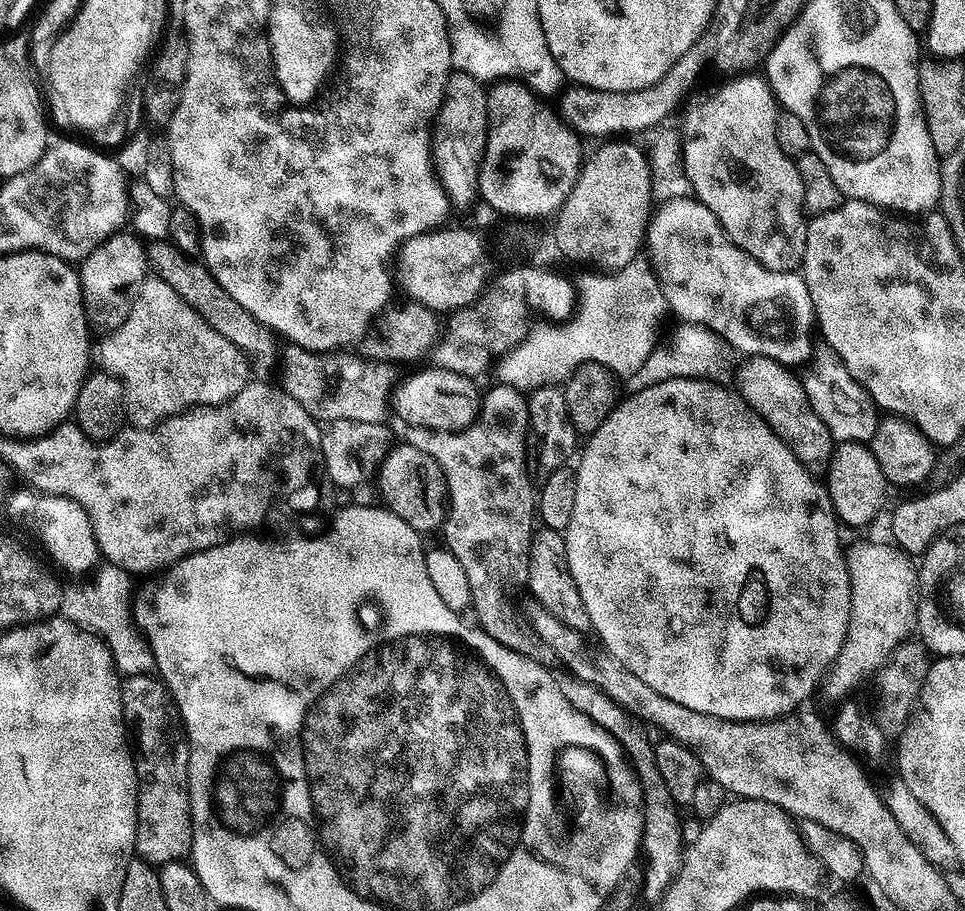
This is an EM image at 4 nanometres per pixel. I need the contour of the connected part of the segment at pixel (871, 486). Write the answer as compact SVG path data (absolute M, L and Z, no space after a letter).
M837 443L828 459L826 475L826 495L831 511L841 525L849 524L852 528L860 528L879 514L880 507L884 504L886 481L868 444Z

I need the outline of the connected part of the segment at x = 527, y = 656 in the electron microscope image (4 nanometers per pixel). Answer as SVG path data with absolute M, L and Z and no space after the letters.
M496 382L493 383L493 388L483 393L482 396L482 415L477 419L475 424L468 428L464 428L461 432L435 432L429 428L422 426L414 426L413 424L404 424L404 436L402 436L403 443L414 446L414 450L422 450L422 454L430 454L430 458L434 458L434 462L438 462L438 466L444 475L444 486L446 489L446 515L442 525L442 533L444 532L444 540L442 540L443 547L447 548L450 554L454 554L454 558L458 558L458 562L462 562L462 570L466 570L466 578L470 578L470 586L472 587L472 603L471 607L476 608L476 616L478 619L478 626L490 638L494 638L494 642L498 642L502 646L506 646L509 652L516 652L525 660L533 660L535 664L545 670L552 670L552 667L557 667L558 661L554 650L550 650L550 646L546 646L539 638L533 634L532 629L525 624L521 617L512 609L510 601L504 598L504 587L507 584L523 585L528 579L528 555L530 554L530 542L532 541L532 534L534 531L534 513L536 512L536 496L534 495L534 484L528 481L530 477L529 456L530 449L528 447L528 401L525 393L519 392L516 388L511 388L505 384Z

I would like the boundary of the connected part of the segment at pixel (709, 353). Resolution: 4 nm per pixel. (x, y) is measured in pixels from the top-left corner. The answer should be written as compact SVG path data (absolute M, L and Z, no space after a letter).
M677 323L677 328L668 337L661 339L650 358L642 362L642 367L627 377L627 391L641 392L650 386L658 386L667 380L700 380L716 382L728 372L730 349L718 334L700 324Z

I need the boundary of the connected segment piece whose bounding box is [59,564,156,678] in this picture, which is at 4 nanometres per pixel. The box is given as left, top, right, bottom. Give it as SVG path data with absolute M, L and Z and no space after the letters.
M106 564L89 582L68 583L63 587L60 597L59 615L87 628L101 636L111 652L116 671L123 677L151 675L155 671L156 659L150 650L149 642L136 625L133 614L134 587L131 573Z

